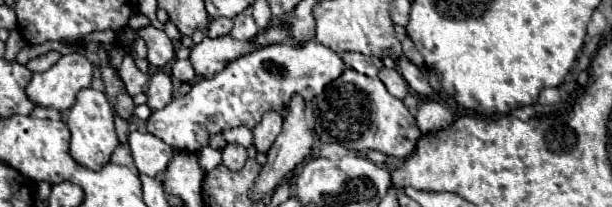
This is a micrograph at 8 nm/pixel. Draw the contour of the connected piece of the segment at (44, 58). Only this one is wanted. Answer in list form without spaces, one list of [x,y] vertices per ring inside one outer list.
[[[49,51],[47,55],[39,55],[39,57],[31,59],[31,61],[27,63],[27,69],[29,69],[31,73],[47,71],[49,67],[53,67],[53,65],[59,61],[59,57],[61,57],[61,53],[59,53],[59,51]]]

